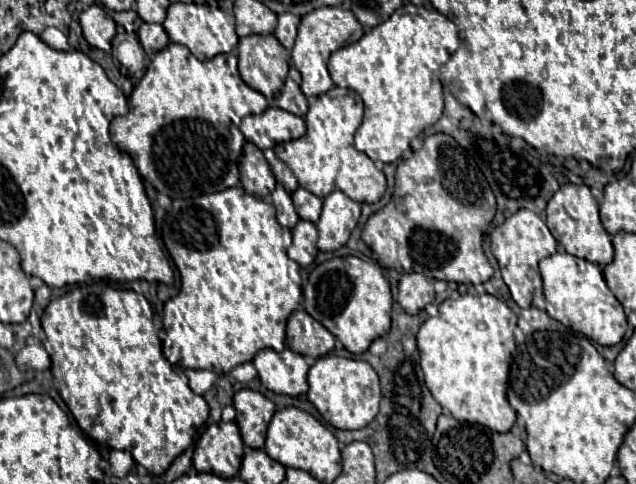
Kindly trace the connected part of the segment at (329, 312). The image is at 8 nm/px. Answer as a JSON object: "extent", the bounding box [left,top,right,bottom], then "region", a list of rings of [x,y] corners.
{"extent":[304,256,390,354],"region":[[[356,256],[330,258],[312,268],[304,288],[304,308],[314,320],[320,320],[324,328],[338,336],[348,352],[362,354],[376,338],[382,338],[390,330],[390,284],[376,264]]]}

